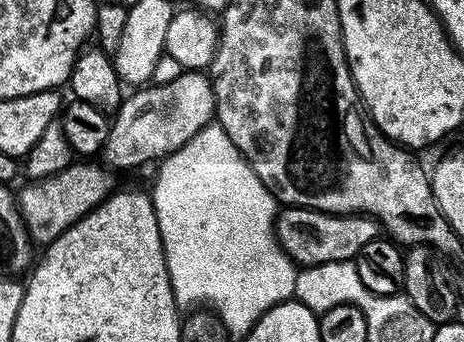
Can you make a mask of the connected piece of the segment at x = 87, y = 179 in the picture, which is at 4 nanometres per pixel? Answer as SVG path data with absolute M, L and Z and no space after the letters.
M72 163L52 177L32 180L17 193L17 208L23 217L27 235L36 246L46 247L55 241L69 226L77 223L86 213L97 208L106 197L111 196L112 170L96 163Z

